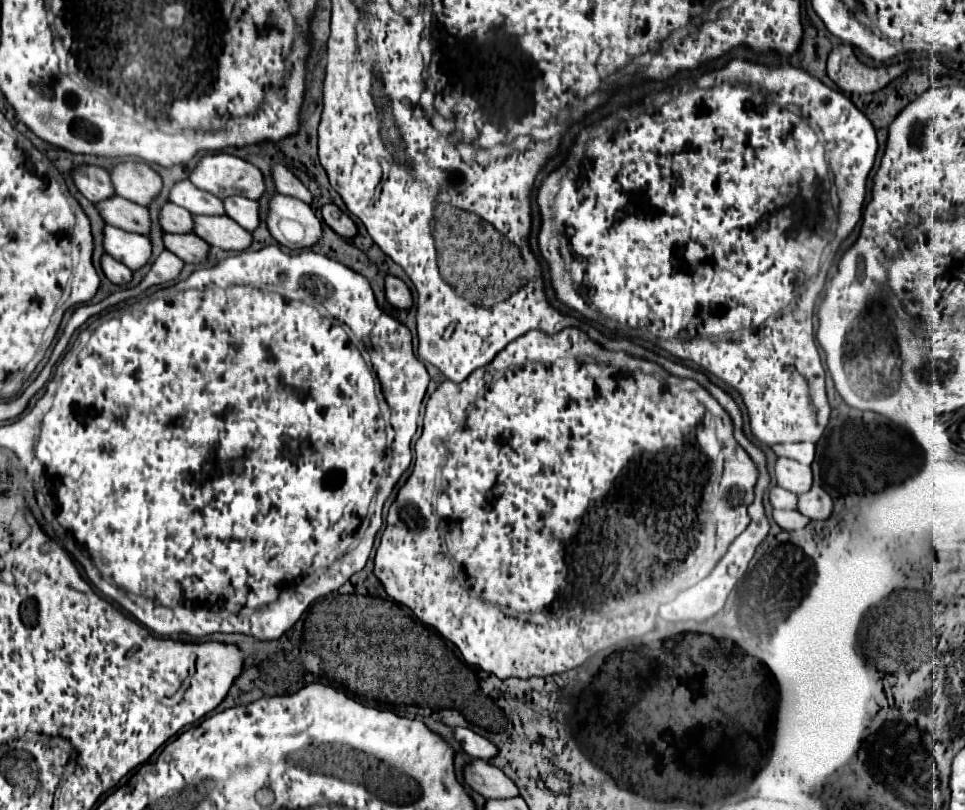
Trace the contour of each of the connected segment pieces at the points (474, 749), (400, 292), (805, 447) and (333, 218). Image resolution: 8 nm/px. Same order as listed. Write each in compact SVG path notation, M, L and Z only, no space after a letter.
M453 728L453 738L457 742L461 742L463 750L471 756L471 758L481 758L481 760L489 760L497 754L497 748L483 736L475 734L469 728Z
M395 276L385 278L385 298L395 308L409 308L413 302L409 288Z
M799 442L799 444L775 444L771 446L773 452L777 456L785 456L785 458L793 458L801 464L811 464L813 456L815 456L815 444L811 442Z
M325 204L325 206L321 208L321 214L323 214L325 224L327 224L331 230L335 230L339 236L343 236L343 238L353 238L353 236L357 234L355 222L353 222L345 212L341 212L335 204Z

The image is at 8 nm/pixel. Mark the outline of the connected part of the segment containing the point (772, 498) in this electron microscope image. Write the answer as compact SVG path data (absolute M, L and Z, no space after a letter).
M773 486L769 490L769 502L773 508L783 508L783 510L795 510L797 506L797 496L789 490L783 490L781 486Z

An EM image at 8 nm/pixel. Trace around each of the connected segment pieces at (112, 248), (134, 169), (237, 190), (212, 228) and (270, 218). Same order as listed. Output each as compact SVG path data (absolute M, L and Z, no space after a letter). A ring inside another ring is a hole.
M109 224L103 228L103 248L131 270L141 268L151 256L151 242L147 236L123 232L121 228Z
M119 162L111 170L115 194L147 206L161 190L161 176L145 162Z
M225 152L203 156L189 172L189 180L199 190L211 192L217 198L237 194L259 200L265 190L263 174L253 164Z
M193 216L193 234L203 238L209 246L215 246L221 250L245 250L251 244L251 232L243 230L229 216Z
M279 192L269 198L265 222L271 236L291 250L313 246L321 236L321 222L311 206Z

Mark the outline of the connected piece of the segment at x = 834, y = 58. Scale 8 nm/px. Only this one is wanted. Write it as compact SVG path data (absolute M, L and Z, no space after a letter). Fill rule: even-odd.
M839 46L829 54L827 74L829 78L849 94L875 94L885 88L889 82L899 78L907 70L907 64L867 68L863 66L851 46Z

